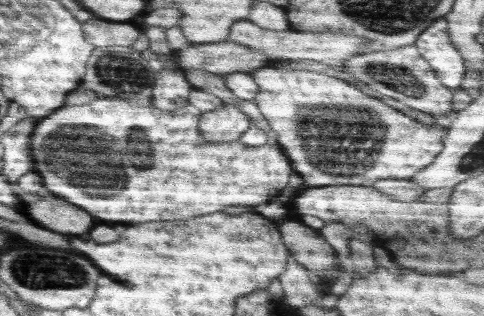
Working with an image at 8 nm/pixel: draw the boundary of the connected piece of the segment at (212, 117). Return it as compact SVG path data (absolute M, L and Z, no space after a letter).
M227 103L217 110L209 111L209 114L203 114L199 124L199 130L207 142L231 142L249 128L251 120L239 107Z

